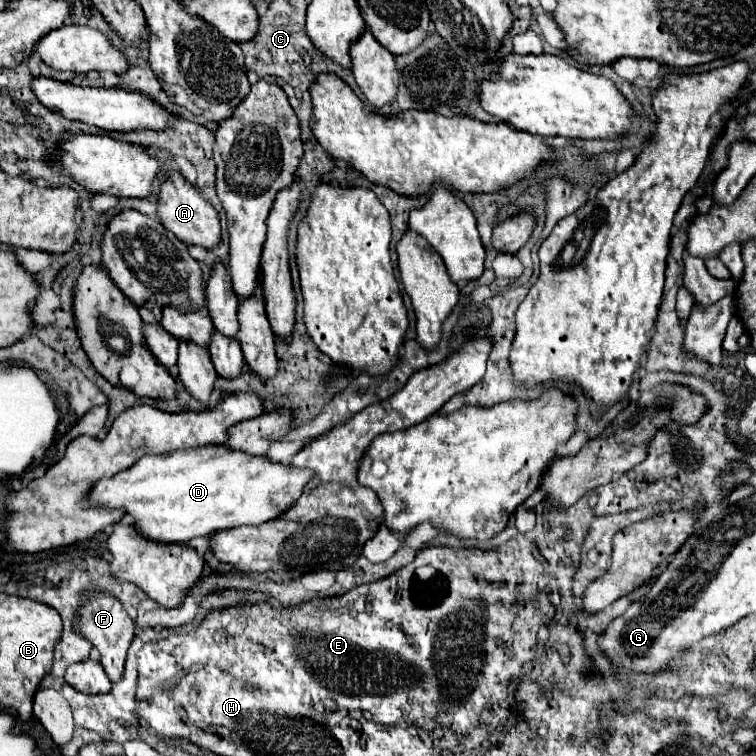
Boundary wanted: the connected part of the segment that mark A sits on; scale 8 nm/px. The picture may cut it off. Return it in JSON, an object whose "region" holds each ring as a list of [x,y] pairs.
{"region":[[[170,172],[168,180],[162,184],[160,190],[160,206],[158,216],[162,218],[162,224],[182,242],[196,244],[206,250],[212,250],[220,244],[220,216],[214,210],[214,206],[208,200],[202,200],[202,194],[196,186],[184,180],[180,172]]]}

